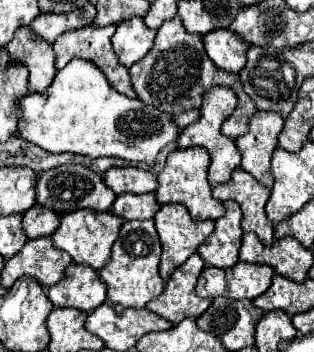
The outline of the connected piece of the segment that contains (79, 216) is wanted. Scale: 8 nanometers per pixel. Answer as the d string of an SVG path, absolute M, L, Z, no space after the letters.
M78 209L78 211L72 211L72 213L66 213L62 215L62 221L60 221L60 227L54 231L52 235L52 241L54 241L54 247L56 249L64 249L66 253L70 253L70 257L74 259L74 263L82 263L82 265L90 265L92 269L100 271L108 259L110 259L110 253L112 253L112 245L118 237L118 231L124 223L122 217L116 217L112 213L106 213L106 223L102 223L102 215L96 213L96 219L100 221L102 227L90 231L88 225L86 225L86 215L90 211L88 209Z

